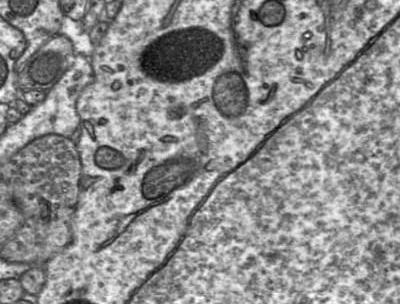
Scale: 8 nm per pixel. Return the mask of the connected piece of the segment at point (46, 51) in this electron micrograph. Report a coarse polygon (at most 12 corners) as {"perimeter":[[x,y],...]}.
{"perimeter":[[67,36],[52,37],[17,74],[20,96],[47,91],[74,53]]}

